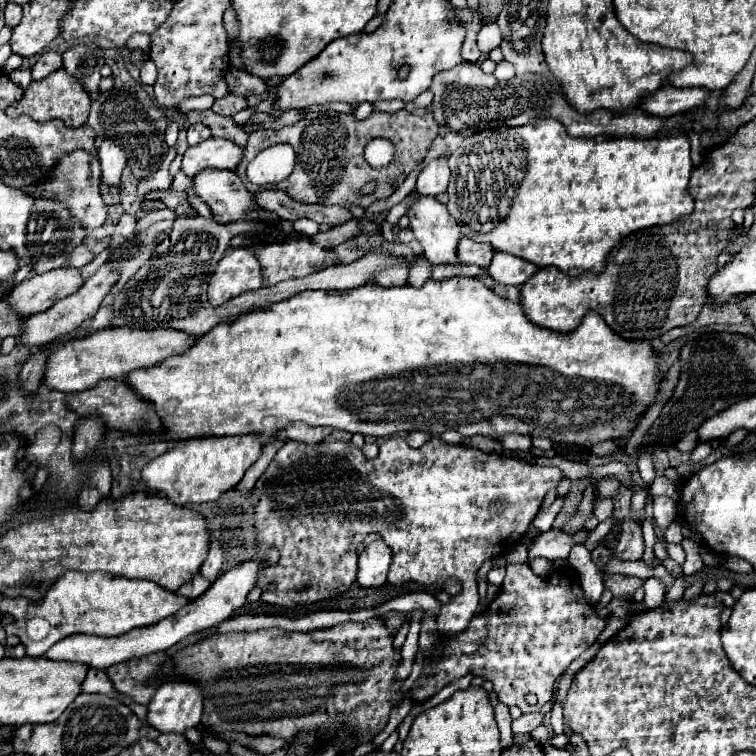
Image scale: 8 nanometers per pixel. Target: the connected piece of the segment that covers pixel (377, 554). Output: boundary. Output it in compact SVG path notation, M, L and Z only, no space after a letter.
M384 540L368 544L358 554L358 576L356 576L358 586L362 588L382 586L386 582L390 562L392 562L392 552L388 550Z

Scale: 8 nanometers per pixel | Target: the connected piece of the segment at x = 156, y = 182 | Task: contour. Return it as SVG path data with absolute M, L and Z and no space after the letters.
M170 148L170 152L168 152L164 157L164 160L162 160L160 168L149 176L147 180L142 180L142 182L140 182L140 192L142 192L142 194L146 194L146 192L152 190L152 188L170 190L174 178L170 176L169 166L174 158L176 158L176 148Z

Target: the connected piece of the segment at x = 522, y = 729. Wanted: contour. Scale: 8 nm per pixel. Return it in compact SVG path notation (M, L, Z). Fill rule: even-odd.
M540 712L534 714L522 714L518 720L512 720L512 732L514 734L530 734L536 726L540 726L544 716Z

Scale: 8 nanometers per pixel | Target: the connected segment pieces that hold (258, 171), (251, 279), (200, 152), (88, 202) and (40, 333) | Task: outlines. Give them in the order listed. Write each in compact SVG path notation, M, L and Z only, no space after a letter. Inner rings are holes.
M288 144L270 146L248 164L248 180L256 186L278 184L294 170L294 150Z
M234 248L218 262L210 278L208 302L212 306L220 306L234 296L258 288L262 288L260 262L250 248Z
M224 138L204 140L200 146L190 146L182 160L182 172L194 176L206 168L236 170L244 158L244 148Z
M84 150L62 158L54 170L54 178L48 178L30 190L32 194L44 194L44 198L60 198L60 202L68 202L68 206L72 206L72 214L84 222L88 232L100 228L106 220L106 204L100 194L100 162L90 154L84 154Z
M112 262L102 264L102 266L84 282L84 286L82 286L76 294L72 294L72 296L68 296L68 298L62 298L60 302L56 302L56 304L54 304L50 310L46 310L46 312L32 314L30 318L26 318L26 322L24 322L24 334L22 334L18 340L24 342L28 348L34 350L34 348L52 344L56 338L60 338L60 336L64 336L64 334L74 332L84 320L92 318L92 316L98 312L100 302L102 302L104 296L114 288L114 284L118 282L118 278L120 278L120 270L118 270Z

